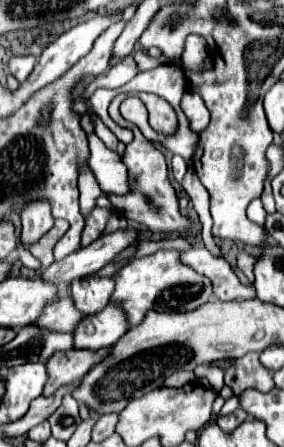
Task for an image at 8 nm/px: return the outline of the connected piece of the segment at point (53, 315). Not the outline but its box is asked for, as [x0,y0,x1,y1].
[32,297,82,333]

